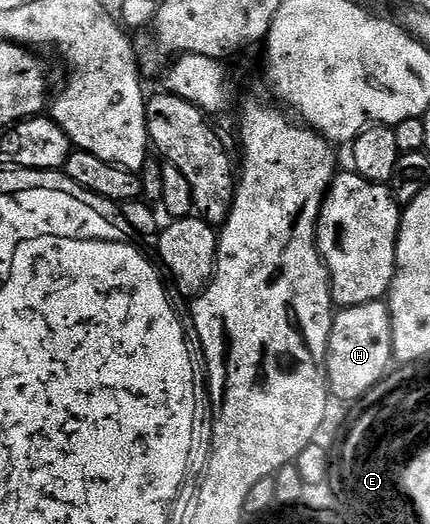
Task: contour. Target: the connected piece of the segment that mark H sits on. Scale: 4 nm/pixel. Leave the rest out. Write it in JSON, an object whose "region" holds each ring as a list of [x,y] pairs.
{"region":[[[385,300],[364,303],[347,309],[339,308],[334,315],[332,331],[326,348],[326,378],[330,392],[337,400],[357,403],[372,387],[391,372],[394,361],[392,319]]]}

